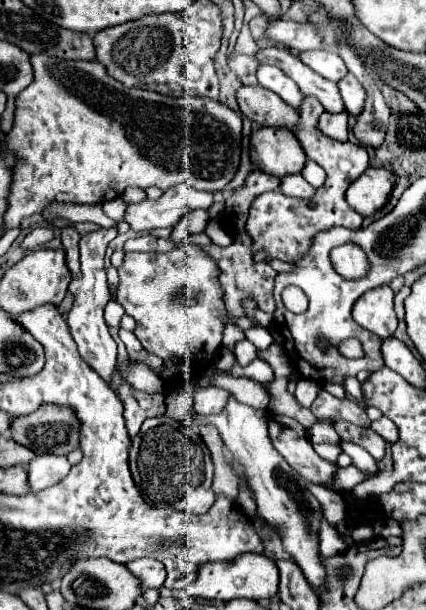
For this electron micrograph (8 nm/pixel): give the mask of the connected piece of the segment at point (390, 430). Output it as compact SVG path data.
M382 417L382 419L378 419L378 421L372 421L370 427L383 438L390 438L394 441L394 439L399 437L398 427L396 427L390 419L386 419L386 417Z

